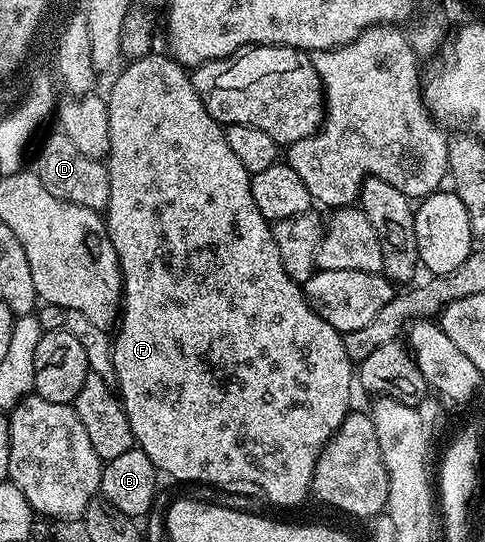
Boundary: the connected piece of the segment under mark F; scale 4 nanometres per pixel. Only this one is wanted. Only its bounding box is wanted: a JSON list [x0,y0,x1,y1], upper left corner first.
[105,52,353,506]

